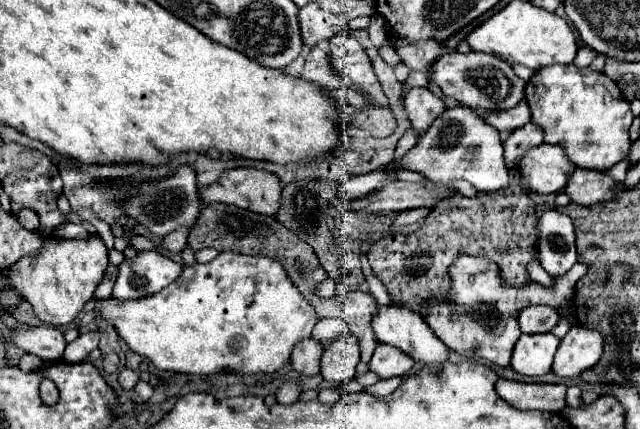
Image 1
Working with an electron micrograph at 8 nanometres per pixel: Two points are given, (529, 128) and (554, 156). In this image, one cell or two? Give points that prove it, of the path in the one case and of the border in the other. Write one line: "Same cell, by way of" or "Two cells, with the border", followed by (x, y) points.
Two cells, with the border (512, 172), (530, 147), (541, 145), (543, 142)

